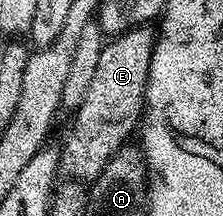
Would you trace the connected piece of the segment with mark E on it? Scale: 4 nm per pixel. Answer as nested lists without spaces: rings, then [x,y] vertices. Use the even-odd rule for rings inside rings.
[[[140,26],[130,28],[128,32],[122,32],[104,43],[89,94],[85,94],[85,102],[74,109],[75,121],[71,124],[71,133],[61,144],[61,168],[64,173],[72,172],[86,182],[95,181],[111,157],[130,141],[127,139],[131,131],[140,127],[156,35],[154,27]]]

